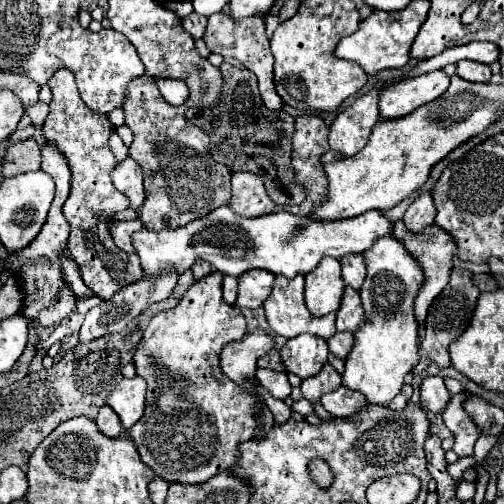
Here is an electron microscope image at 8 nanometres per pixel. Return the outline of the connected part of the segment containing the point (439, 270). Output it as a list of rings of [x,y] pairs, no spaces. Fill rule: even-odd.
[[[402,219],[394,223],[392,235],[404,243],[404,247],[410,251],[410,255],[414,255],[414,257],[418,259],[418,263],[422,265],[422,269],[424,269],[424,277],[426,277],[426,279],[424,279],[422,291],[418,293],[416,303],[414,303],[416,319],[418,319],[420,325],[424,325],[424,319],[426,319],[426,313],[428,313],[430,303],[434,301],[434,297],[436,297],[436,295],[446,287],[446,283],[450,281],[450,271],[452,271],[452,265],[454,265],[454,255],[456,255],[456,251],[458,251],[456,241],[454,241],[454,237],[452,237],[448,231],[444,231],[444,229],[436,227],[436,225],[428,225],[428,227],[422,229],[420,233],[414,233],[414,231],[410,233],[408,227],[404,227],[404,221],[402,221]]]

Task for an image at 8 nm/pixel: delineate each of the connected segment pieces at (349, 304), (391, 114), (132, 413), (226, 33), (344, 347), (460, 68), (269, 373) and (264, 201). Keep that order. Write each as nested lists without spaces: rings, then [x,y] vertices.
[[[346,287],[342,305],[336,313],[336,329],[338,331],[358,331],[364,325],[364,309],[360,303],[360,295],[356,289]]]
[[[444,71],[426,73],[412,79],[390,83],[380,91],[378,109],[382,119],[398,119],[410,111],[438,99],[448,89],[450,77]]]
[[[142,377],[122,379],[112,389],[106,403],[116,411],[116,415],[120,417],[120,421],[124,425],[124,429],[130,429],[144,415],[146,383],[142,381]]]
[[[226,13],[212,15],[212,17],[208,17],[204,41],[206,41],[206,45],[212,53],[218,53],[222,57],[234,57],[234,59],[242,61],[246,65],[246,69],[250,69],[258,77],[260,97],[270,111],[280,111],[284,107],[284,103],[282,103],[282,99],[280,99],[280,95],[276,93],[276,87],[274,87],[274,71],[272,71],[274,57],[272,57],[268,37],[266,37],[266,31],[264,31],[264,19],[234,21]]]
[[[336,333],[334,337],[328,339],[328,347],[330,347],[332,355],[346,359],[354,347],[354,335],[352,333]]]
[[[460,61],[456,65],[456,75],[466,79],[466,81],[474,81],[474,83],[488,83],[492,77],[492,71],[488,65],[478,63],[478,61]]]
[[[258,369],[258,371],[256,371],[256,377],[258,377],[260,385],[262,385],[272,397],[276,397],[276,399],[280,399],[280,401],[284,401],[284,399],[290,395],[290,391],[292,391],[286,373],[278,373],[278,371],[272,371],[272,369]]]
[[[232,173],[230,207],[236,215],[242,217],[262,217],[280,209],[268,197],[262,177],[256,173]]]

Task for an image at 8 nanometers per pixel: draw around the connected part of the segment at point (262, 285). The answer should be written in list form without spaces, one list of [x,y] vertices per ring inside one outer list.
[[[254,269],[254,271],[246,271],[238,277],[238,299],[236,305],[238,307],[250,307],[256,309],[264,303],[264,299],[270,295],[274,285],[274,275],[270,275],[270,271],[262,271],[262,269]]]

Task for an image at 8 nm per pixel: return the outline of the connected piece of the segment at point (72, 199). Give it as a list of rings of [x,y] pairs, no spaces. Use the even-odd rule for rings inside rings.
[[[56,71],[48,85],[52,89],[54,99],[50,103],[50,115],[42,127],[42,133],[46,143],[54,143],[54,147],[58,147],[58,151],[68,161],[72,173],[72,189],[64,203],[64,217],[70,223],[68,253],[76,261],[86,287],[92,289],[94,295],[110,299],[116,291],[130,283],[136,283],[142,277],[138,255],[124,253],[120,247],[116,247],[110,233],[110,227],[114,223],[112,215],[128,207],[126,195],[120,193],[110,179],[118,161],[110,151],[108,139],[112,137],[116,127],[112,125],[108,115],[100,115],[86,109],[78,95],[74,75],[70,71]]]

